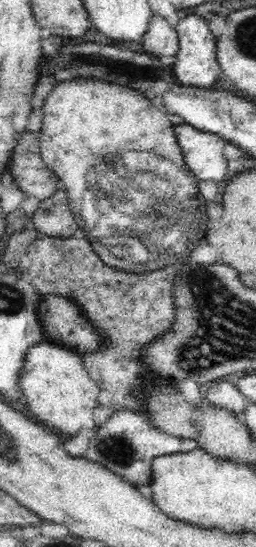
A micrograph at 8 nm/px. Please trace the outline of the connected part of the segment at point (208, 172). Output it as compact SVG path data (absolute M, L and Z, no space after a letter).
M185 123L174 126L174 133L188 170L197 180L219 182L227 176L228 162L224 155L227 143L220 136Z

